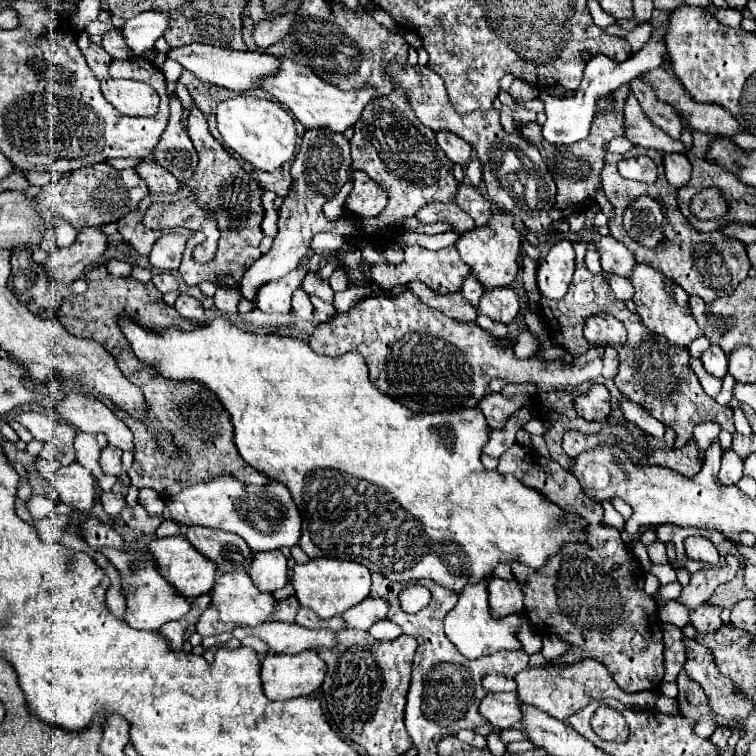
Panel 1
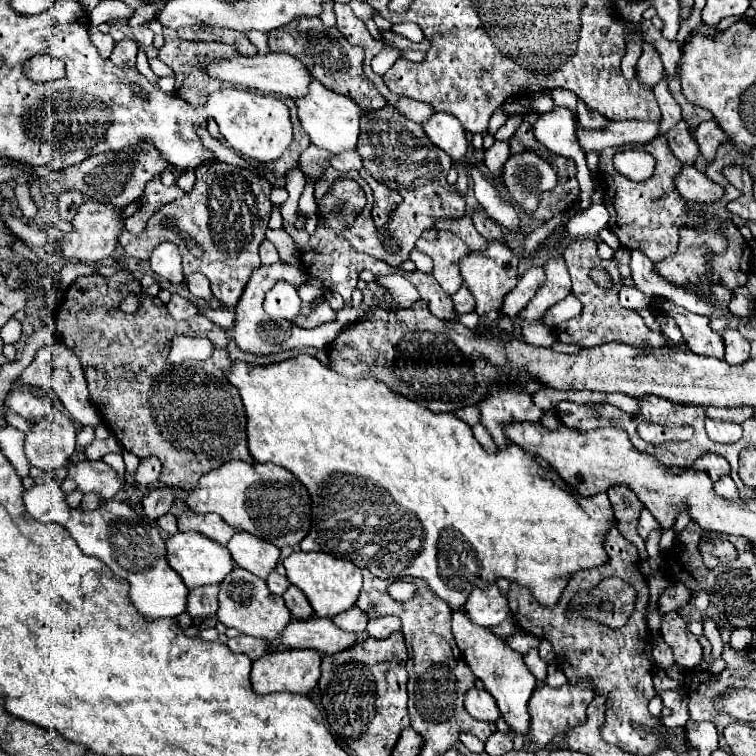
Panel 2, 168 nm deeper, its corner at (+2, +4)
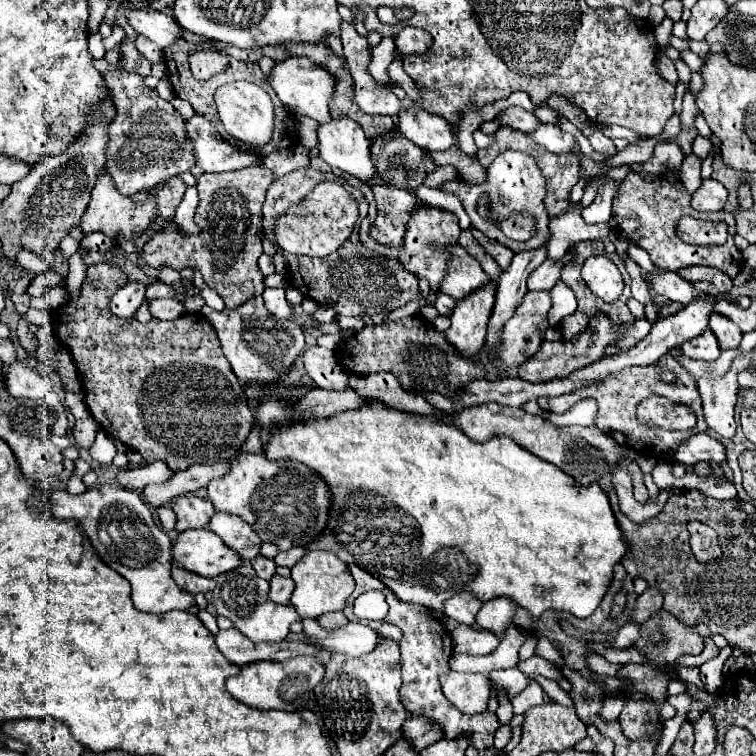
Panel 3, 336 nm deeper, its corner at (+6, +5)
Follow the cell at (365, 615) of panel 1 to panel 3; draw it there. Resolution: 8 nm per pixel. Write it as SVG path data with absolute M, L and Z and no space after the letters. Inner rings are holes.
M343 612L325 614L325 616L319 618L319 622L321 622L321 626L325 626L325 628L341 628L341 626L349 624L349 620L347 620L347 616L345 616Z

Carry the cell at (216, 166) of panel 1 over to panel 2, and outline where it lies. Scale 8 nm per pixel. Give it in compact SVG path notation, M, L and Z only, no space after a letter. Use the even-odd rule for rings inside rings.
M221 161L201 165L201 169L195 171L195 177L197 181L193 191L187 193L181 201L173 201L173 205L165 205L165 209L159 209L149 219L145 233L133 235L129 231L123 231L119 243L123 245L127 255L137 259L149 259L149 235L153 235L153 225L165 225L165 223L185 225L187 233L195 237L195 241L203 249L201 257L193 257L189 255L185 239L177 235L173 237L173 243L179 247L183 257L185 275L197 271L207 275L211 289L215 291L215 297L221 301L221 305L231 309L241 299L243 289L253 271L261 267L259 245L265 239L269 211L271 211L271 201L269 201L271 183L263 177L253 175L247 169L237 169ZM159 215L163 219L159 219Z

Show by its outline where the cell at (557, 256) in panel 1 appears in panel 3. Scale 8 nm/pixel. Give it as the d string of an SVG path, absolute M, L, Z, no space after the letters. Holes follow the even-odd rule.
M527 292L513 318L507 320L503 328L503 346L499 350L499 360L507 370L517 368L539 350L547 330L549 308L551 292Z

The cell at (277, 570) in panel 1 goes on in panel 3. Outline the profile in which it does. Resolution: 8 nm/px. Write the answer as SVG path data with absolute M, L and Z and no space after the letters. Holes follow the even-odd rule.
M215 512L207 528L213 530L229 548L239 552L243 562L253 562L259 556L261 538L239 516Z

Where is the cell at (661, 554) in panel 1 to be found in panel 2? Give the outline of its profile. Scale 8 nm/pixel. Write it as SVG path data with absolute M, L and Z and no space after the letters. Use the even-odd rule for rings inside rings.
M643 509L643 511L641 511L641 515L639 515L639 525L637 525L639 535L641 535L643 539L647 539L647 537L649 537L649 533L651 533L653 529L657 529L657 527L659 527L657 519L655 519L647 509Z

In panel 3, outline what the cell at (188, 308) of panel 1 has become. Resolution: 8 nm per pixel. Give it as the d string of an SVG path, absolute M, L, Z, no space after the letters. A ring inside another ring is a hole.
M175 298L151 300L151 314L159 320L175 320L185 314L185 306Z

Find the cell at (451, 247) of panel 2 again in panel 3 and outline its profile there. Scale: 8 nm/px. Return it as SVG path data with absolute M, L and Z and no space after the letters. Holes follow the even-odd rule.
M459 244L449 248L449 256L453 256L453 260L449 260L449 272L445 272L445 280L441 280L441 292L461 300L489 282L489 276L479 270L477 260Z

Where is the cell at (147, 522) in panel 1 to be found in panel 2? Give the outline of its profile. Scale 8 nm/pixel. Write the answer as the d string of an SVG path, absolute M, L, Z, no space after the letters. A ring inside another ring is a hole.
M169 487L153 489L143 497L143 512L151 520L157 520L157 517L167 513L171 505L173 505L173 493Z

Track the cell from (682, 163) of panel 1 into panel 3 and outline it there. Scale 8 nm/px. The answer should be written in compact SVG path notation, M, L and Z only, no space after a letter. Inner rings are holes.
M705 178L701 182L701 188L697 188L697 194L691 196L691 208L699 212L717 212L723 210L723 204L727 202L727 190L717 180Z

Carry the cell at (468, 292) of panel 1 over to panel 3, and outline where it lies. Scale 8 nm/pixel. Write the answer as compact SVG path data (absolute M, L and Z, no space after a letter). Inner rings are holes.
M437 294L437 302L435 302L435 308L437 308L437 312L439 314L445 314L445 316L449 316L451 312L453 312L453 308L457 306L457 300L453 300L453 296L449 296L449 294Z

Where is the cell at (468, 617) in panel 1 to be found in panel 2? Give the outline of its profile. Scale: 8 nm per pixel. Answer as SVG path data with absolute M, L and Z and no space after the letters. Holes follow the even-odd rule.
M459 609L453 613L453 635L457 641L457 647L461 649L465 661L469 663L473 675L483 681L485 689L493 695L497 701L497 707L501 715L505 717L507 725L515 729L525 739L525 729L529 729L529 709L527 703L531 699L531 693L537 687L537 681L533 681L533 675L525 669L523 657L515 651L511 651L505 645L505 639L495 637L489 629L481 629L479 625L473 625L469 617L465 617L465 611Z

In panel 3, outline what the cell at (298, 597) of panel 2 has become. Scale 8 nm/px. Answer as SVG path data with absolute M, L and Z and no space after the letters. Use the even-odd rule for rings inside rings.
M275 574L275 576L269 580L269 584L271 584L269 598L271 598L273 602L277 602L277 604L289 604L289 598L291 598L293 588L295 588L293 578L283 578L283 576Z

